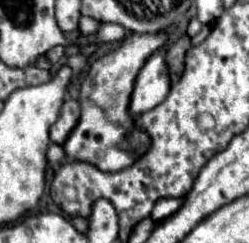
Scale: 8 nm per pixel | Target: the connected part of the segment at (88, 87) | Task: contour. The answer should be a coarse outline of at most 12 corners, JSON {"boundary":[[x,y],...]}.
{"boundary":[[168,30],[128,32],[90,66],[68,158],[102,172],[134,164],[150,136],[130,92]]}

